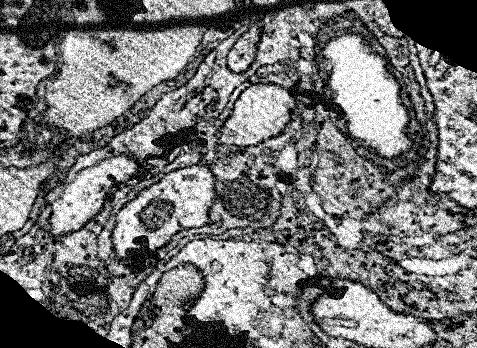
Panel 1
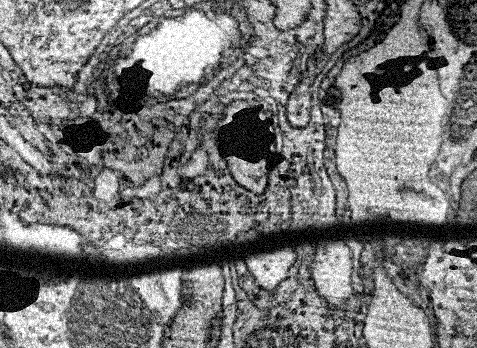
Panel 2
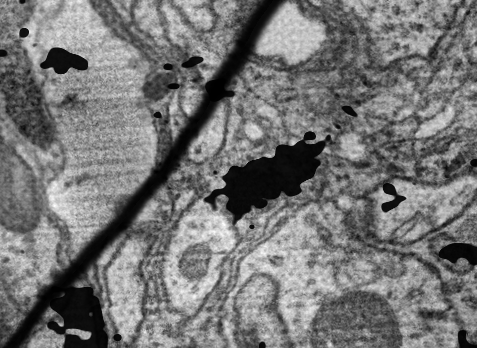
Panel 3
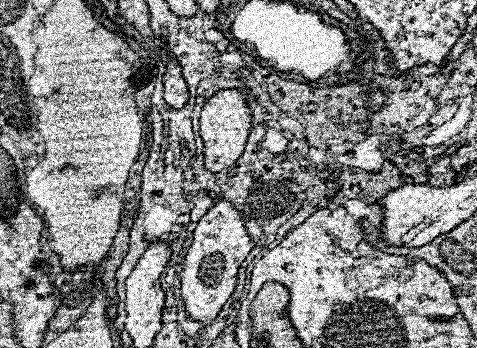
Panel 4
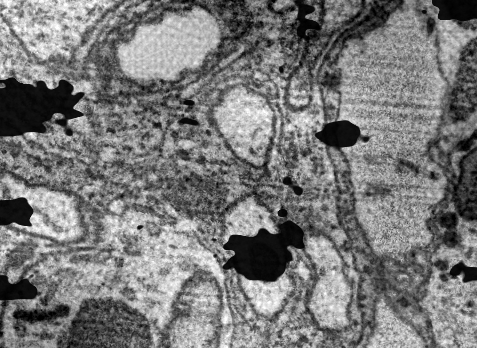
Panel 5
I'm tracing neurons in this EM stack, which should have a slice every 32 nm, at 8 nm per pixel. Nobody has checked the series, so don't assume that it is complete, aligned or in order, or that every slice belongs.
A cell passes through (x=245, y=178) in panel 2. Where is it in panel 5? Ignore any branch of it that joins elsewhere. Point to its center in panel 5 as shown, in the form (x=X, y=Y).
(x=244, y=119)

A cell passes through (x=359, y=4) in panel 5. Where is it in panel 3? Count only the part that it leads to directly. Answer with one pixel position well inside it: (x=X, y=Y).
(x=147, y=17)

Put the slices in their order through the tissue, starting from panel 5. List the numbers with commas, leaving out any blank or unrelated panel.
5, 2, 1, 4, 3

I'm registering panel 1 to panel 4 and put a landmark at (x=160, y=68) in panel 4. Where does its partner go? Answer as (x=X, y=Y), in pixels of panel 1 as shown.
(x=243, y=26)

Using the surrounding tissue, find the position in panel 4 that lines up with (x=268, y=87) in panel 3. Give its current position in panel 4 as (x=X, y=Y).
(x=290, y=100)

